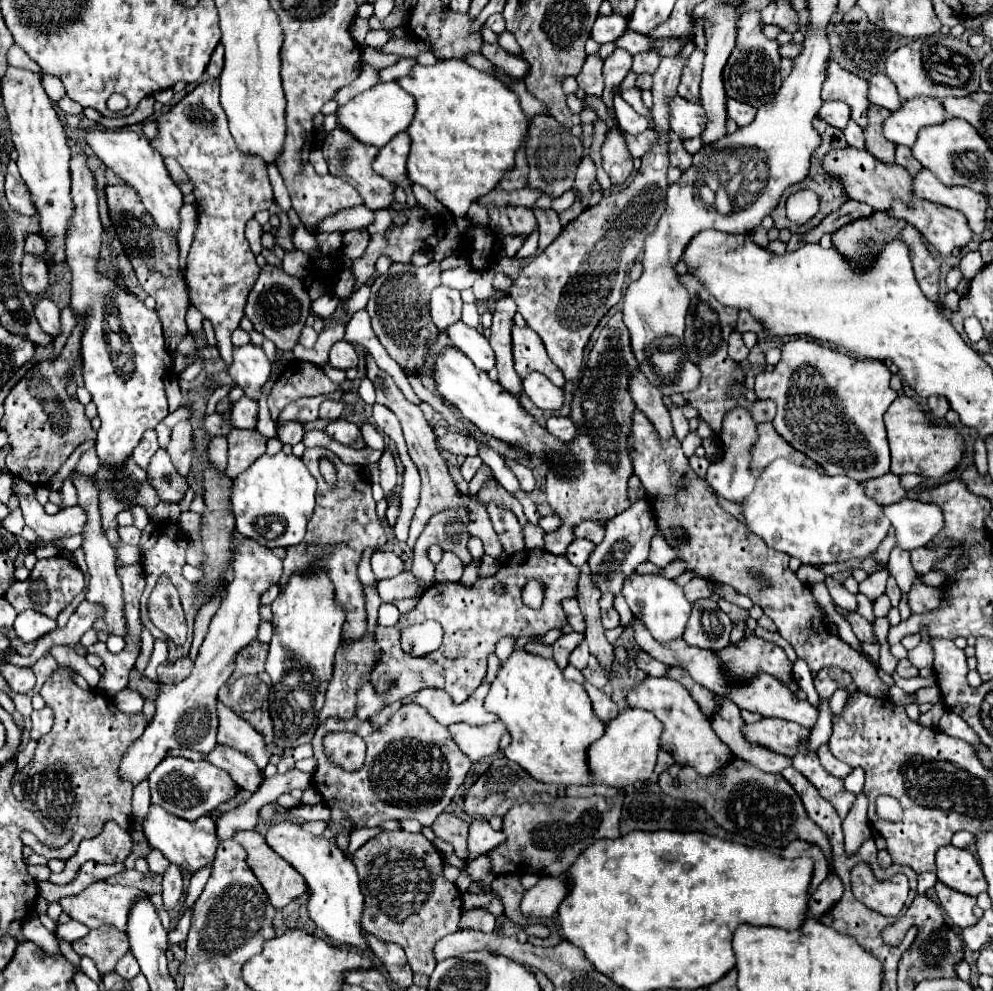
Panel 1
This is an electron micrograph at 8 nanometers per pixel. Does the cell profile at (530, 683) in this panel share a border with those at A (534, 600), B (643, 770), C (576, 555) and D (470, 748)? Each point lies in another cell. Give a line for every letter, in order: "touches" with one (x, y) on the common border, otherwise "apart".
A: apart
B: touches (588, 750)
C: apart
D: touches (504, 723)

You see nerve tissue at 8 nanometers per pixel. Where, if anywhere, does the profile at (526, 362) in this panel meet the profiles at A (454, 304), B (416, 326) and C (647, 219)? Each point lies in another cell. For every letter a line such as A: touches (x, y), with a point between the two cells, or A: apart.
A: apart
B: apart
C: touches (546, 351)

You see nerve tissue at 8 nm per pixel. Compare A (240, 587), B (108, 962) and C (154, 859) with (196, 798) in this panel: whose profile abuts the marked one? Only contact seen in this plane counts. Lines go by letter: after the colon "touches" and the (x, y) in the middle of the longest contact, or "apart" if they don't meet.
A: touches (156, 766)
B: apart
C: apart

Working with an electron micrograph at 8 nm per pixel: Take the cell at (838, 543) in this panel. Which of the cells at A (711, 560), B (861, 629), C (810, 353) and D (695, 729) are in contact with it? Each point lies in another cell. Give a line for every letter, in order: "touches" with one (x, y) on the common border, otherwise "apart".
A: touches (764, 541)
B: apart
C: touches (844, 475)
D: apart

